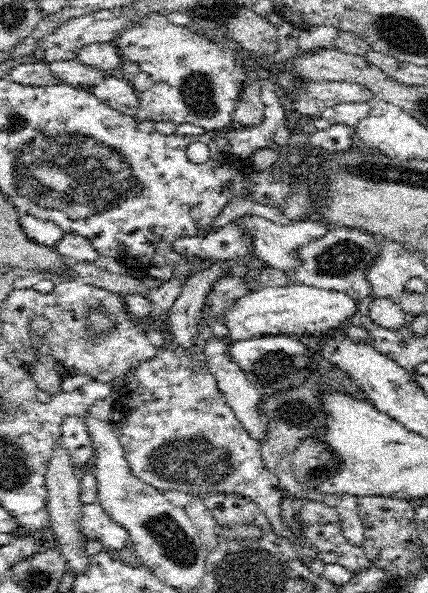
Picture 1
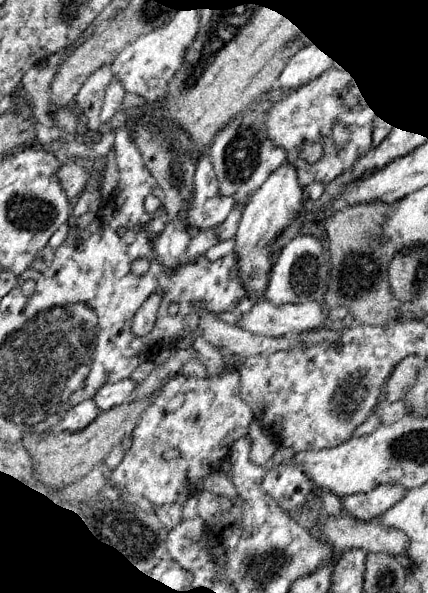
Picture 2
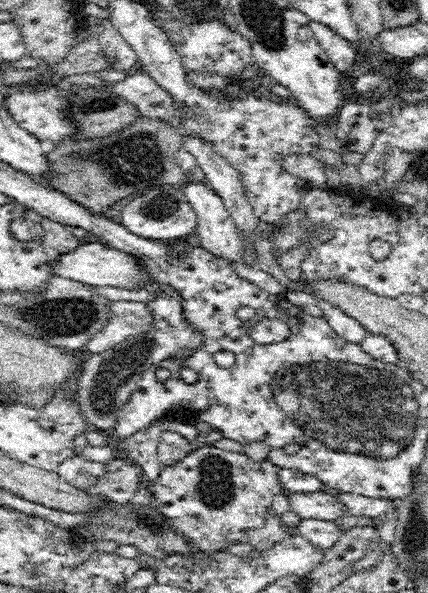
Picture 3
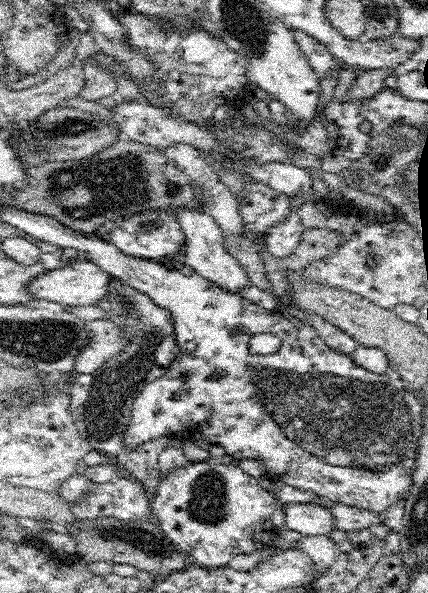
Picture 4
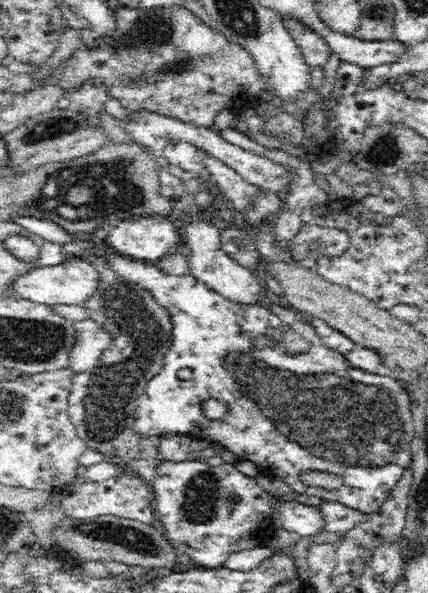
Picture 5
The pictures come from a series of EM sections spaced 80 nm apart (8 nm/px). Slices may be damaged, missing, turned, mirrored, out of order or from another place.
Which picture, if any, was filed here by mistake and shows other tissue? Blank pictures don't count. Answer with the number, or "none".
none

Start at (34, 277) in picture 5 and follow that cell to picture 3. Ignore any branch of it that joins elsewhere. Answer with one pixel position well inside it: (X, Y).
(92, 263)

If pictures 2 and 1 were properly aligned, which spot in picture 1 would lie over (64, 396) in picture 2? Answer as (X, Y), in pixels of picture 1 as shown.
(57, 209)

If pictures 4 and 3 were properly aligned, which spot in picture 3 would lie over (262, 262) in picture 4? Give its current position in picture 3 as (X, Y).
(269, 247)

